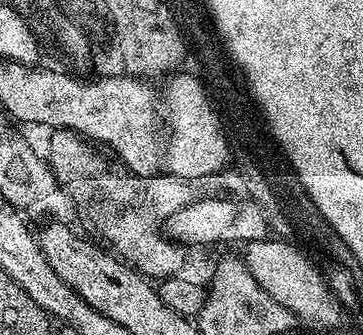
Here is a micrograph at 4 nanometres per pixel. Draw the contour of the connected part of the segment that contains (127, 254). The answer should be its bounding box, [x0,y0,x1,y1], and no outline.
[20,122,218,287]

